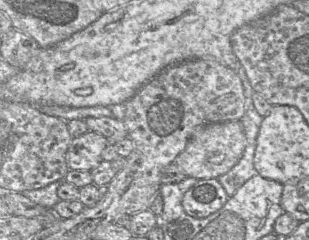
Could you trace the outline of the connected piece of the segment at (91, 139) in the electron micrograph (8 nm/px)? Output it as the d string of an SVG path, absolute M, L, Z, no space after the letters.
M90 130L72 138L66 153L69 170L93 170L102 161L101 153L107 145L108 141L103 135Z

